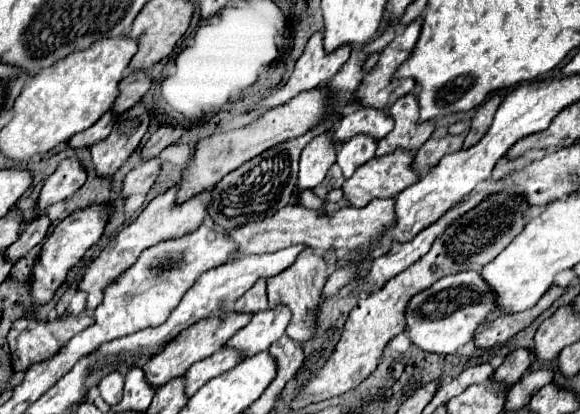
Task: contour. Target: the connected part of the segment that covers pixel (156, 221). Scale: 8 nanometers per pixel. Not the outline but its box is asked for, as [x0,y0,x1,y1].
[77,186,209,310]

